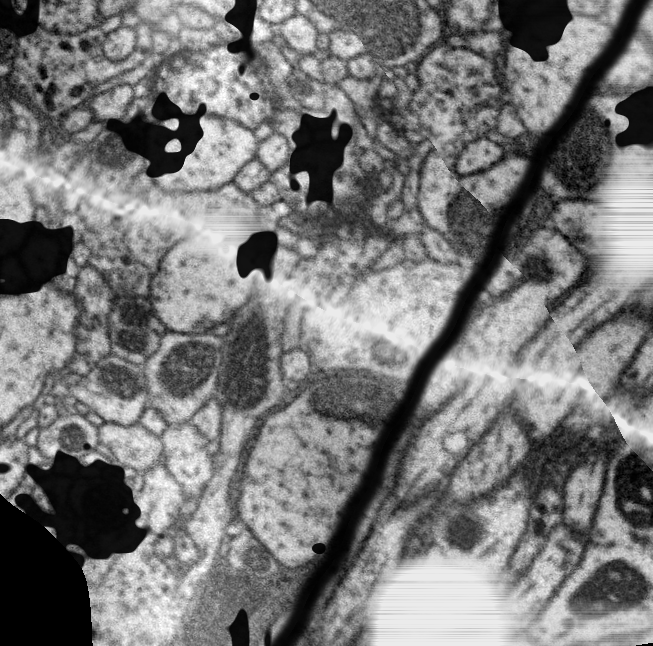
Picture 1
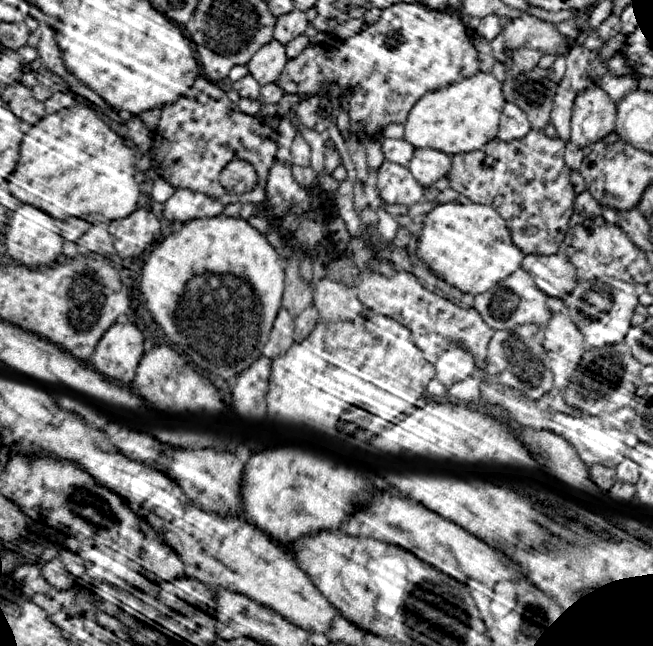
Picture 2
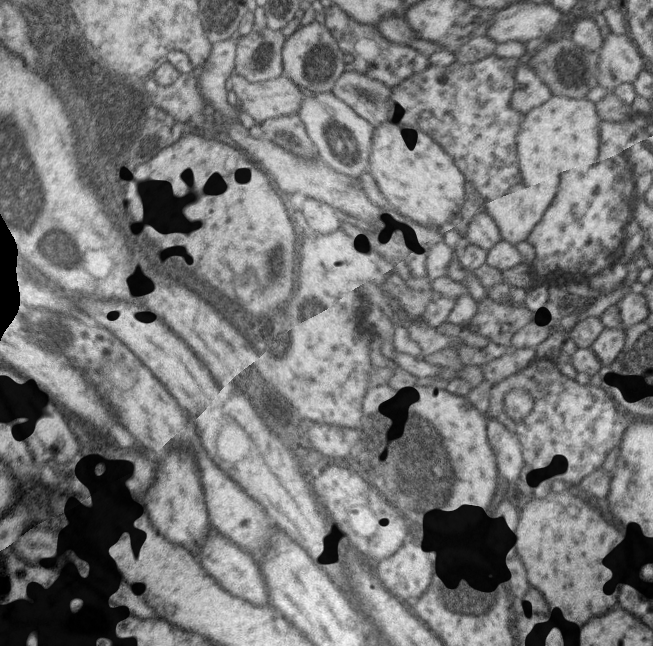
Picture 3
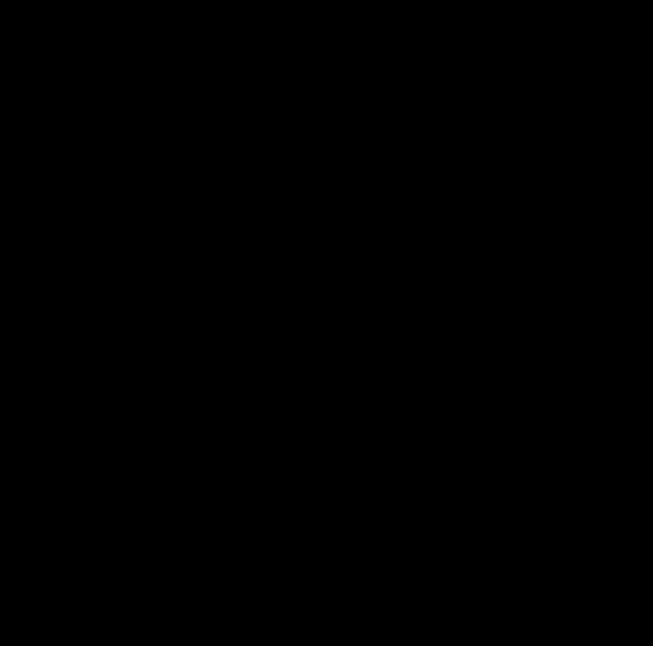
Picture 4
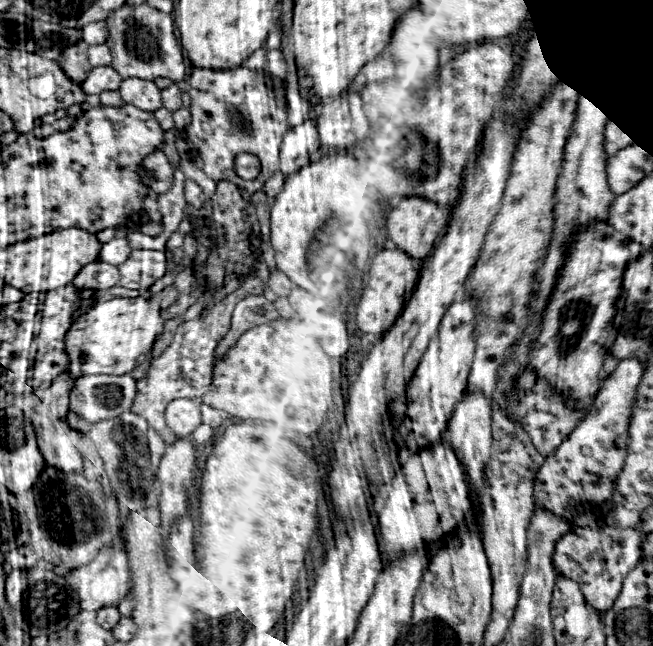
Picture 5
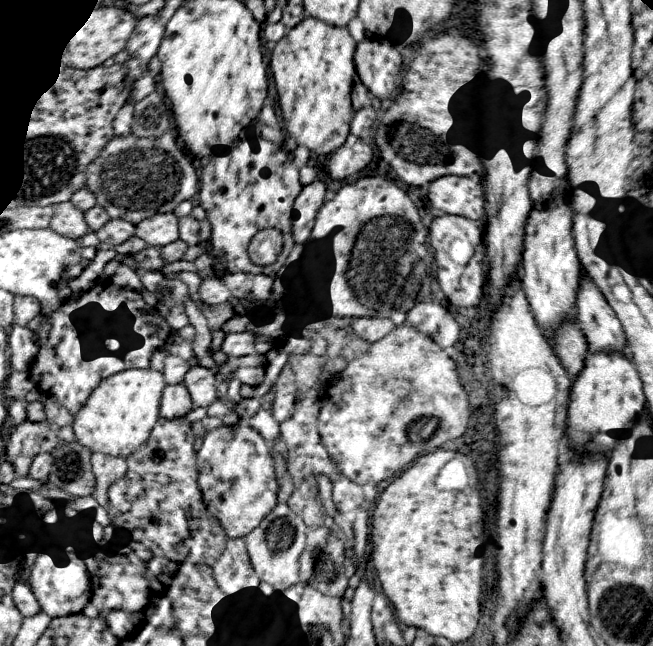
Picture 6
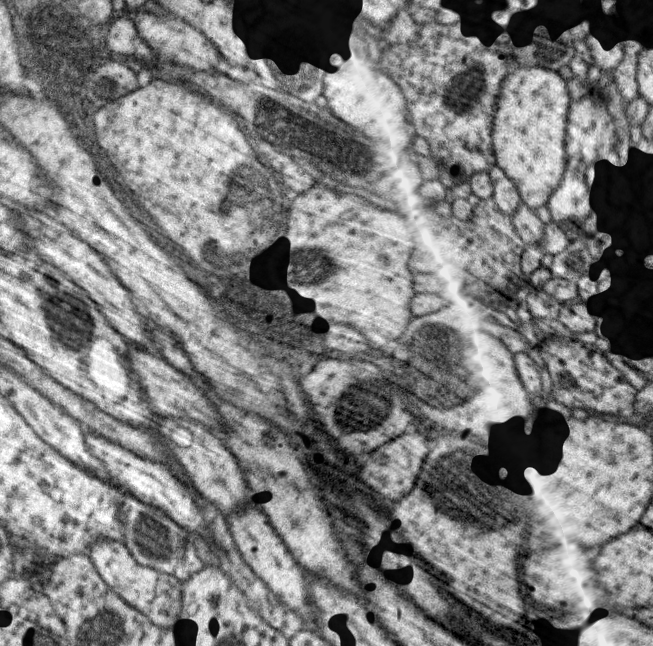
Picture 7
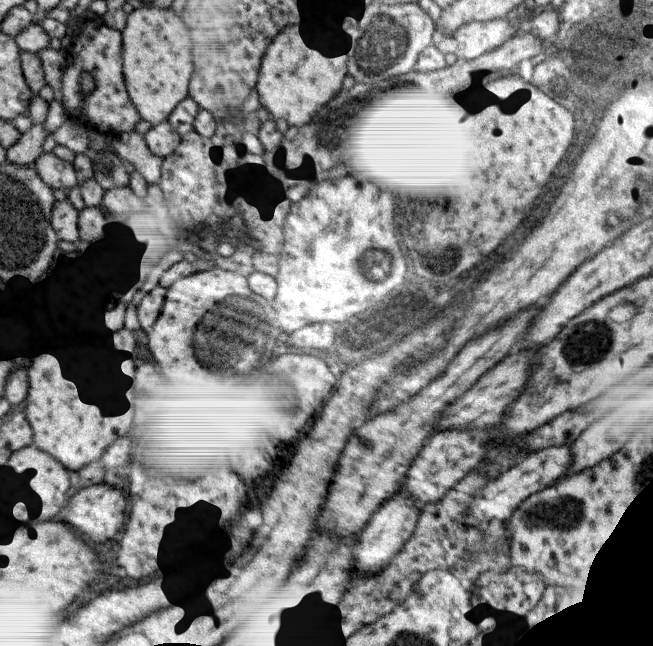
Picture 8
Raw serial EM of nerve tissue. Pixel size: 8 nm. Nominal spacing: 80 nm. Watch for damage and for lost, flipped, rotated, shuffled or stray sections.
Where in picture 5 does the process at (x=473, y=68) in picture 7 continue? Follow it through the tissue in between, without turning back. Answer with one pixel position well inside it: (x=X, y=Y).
(x=22, y=334)

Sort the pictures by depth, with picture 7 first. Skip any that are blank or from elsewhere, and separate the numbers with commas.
7, 8, 1, 3, 6, 2, 5

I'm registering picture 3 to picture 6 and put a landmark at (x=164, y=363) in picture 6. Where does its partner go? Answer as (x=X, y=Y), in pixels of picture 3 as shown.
(x=512, y=251)

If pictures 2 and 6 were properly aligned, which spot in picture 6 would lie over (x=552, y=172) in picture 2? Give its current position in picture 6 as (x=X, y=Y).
(x=144, y=524)

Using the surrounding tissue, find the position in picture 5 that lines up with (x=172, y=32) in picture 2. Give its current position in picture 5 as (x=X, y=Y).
(x=184, y=10)

